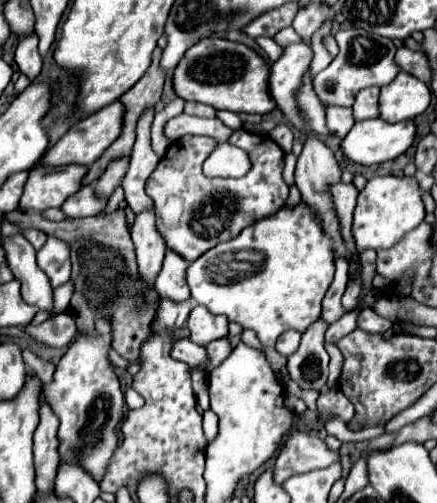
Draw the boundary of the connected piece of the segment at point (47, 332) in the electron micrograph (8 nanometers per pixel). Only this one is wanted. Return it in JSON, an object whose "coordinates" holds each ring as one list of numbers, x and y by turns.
{"coordinates":[[59,312,55,314,55,318,49,318,47,322,39,326,27,326,25,332,41,344,61,348,61,346,67,346,75,338,77,326,69,312]]}

